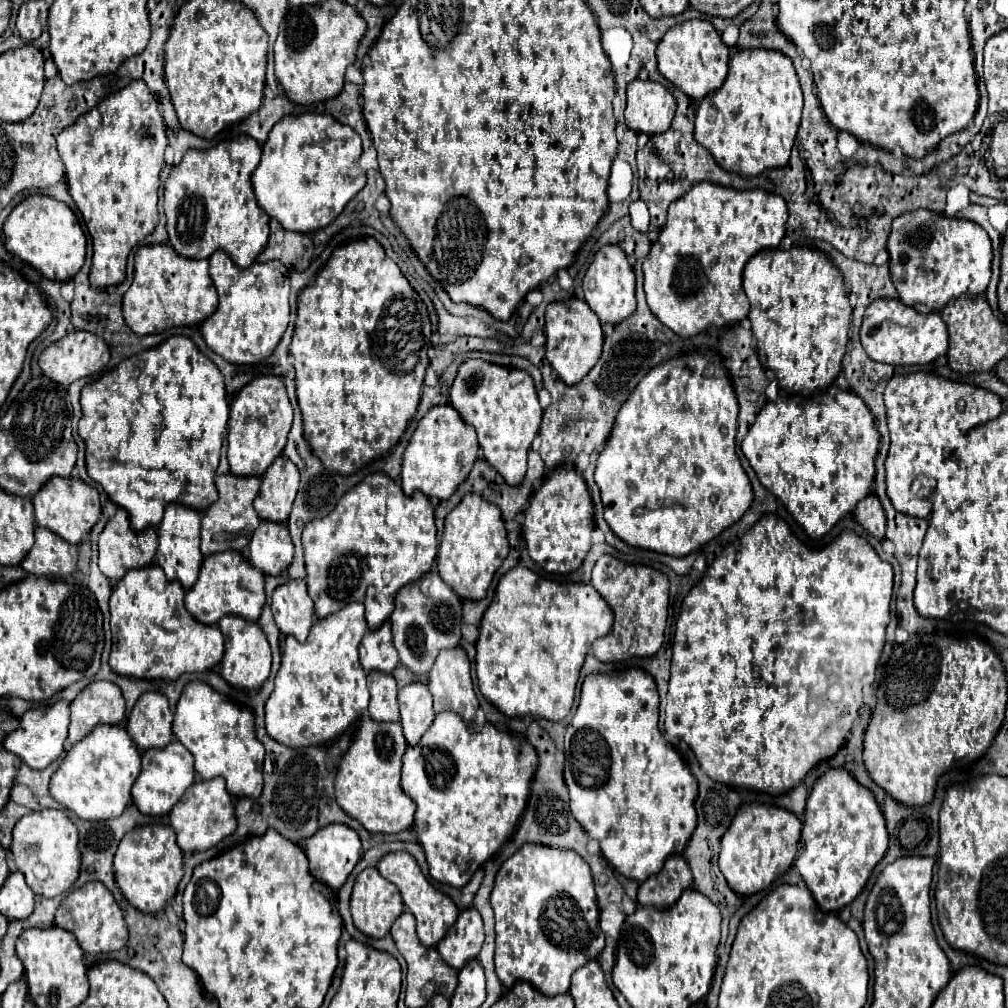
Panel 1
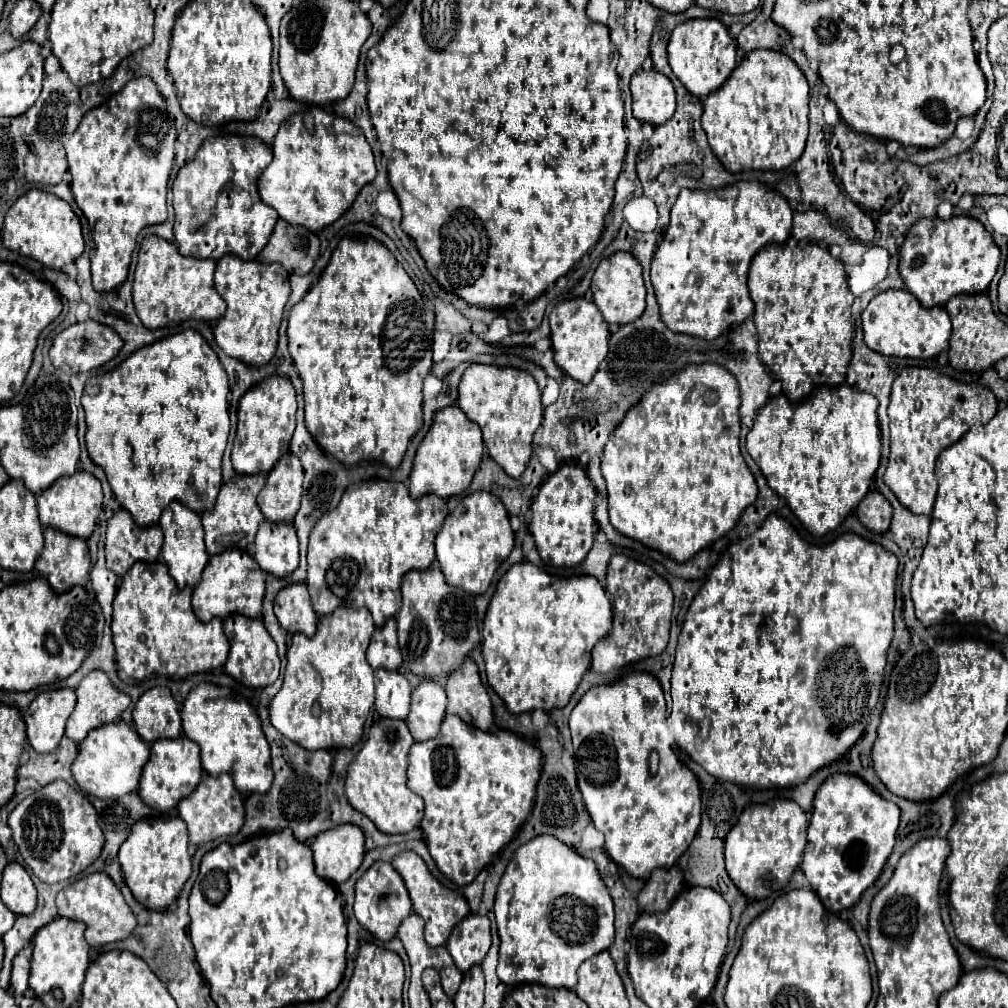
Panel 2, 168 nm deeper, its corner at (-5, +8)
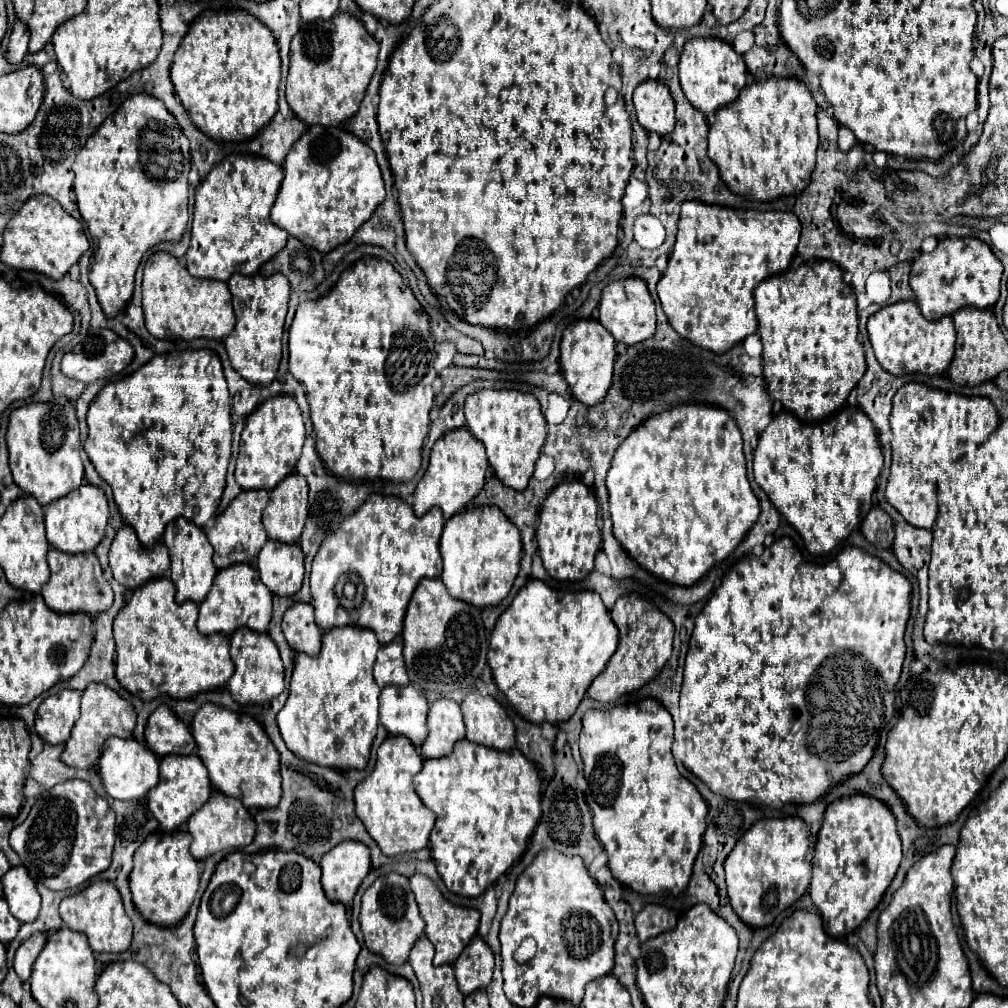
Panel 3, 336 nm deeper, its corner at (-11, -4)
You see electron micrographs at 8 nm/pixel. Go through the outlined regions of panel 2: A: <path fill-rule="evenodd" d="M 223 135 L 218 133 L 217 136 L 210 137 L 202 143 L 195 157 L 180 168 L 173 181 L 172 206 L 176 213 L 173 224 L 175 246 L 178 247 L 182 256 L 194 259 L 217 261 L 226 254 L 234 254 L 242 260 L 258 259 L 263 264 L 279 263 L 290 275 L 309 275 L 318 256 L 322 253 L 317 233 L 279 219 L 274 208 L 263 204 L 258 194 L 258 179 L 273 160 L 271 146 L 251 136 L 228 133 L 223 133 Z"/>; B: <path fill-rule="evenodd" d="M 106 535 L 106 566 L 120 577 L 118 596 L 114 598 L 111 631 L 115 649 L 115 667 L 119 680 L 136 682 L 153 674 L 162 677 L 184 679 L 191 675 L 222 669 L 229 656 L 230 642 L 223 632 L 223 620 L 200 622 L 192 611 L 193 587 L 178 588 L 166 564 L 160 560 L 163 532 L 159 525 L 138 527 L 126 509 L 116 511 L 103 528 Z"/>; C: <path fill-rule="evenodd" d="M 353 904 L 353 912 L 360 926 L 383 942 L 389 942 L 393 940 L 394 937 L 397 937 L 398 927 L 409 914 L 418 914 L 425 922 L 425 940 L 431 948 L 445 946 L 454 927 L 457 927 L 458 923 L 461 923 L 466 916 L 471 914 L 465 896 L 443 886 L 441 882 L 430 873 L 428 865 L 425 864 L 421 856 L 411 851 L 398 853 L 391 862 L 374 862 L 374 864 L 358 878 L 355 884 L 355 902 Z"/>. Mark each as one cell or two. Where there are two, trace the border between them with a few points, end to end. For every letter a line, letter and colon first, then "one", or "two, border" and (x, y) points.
A: two, border (278, 218), (265, 245), (257, 254), (257, 258)
B: two, border (159, 560), (138, 560), (120, 578)
C: two, border (391, 862), (391, 865), (403, 879), (413, 912)

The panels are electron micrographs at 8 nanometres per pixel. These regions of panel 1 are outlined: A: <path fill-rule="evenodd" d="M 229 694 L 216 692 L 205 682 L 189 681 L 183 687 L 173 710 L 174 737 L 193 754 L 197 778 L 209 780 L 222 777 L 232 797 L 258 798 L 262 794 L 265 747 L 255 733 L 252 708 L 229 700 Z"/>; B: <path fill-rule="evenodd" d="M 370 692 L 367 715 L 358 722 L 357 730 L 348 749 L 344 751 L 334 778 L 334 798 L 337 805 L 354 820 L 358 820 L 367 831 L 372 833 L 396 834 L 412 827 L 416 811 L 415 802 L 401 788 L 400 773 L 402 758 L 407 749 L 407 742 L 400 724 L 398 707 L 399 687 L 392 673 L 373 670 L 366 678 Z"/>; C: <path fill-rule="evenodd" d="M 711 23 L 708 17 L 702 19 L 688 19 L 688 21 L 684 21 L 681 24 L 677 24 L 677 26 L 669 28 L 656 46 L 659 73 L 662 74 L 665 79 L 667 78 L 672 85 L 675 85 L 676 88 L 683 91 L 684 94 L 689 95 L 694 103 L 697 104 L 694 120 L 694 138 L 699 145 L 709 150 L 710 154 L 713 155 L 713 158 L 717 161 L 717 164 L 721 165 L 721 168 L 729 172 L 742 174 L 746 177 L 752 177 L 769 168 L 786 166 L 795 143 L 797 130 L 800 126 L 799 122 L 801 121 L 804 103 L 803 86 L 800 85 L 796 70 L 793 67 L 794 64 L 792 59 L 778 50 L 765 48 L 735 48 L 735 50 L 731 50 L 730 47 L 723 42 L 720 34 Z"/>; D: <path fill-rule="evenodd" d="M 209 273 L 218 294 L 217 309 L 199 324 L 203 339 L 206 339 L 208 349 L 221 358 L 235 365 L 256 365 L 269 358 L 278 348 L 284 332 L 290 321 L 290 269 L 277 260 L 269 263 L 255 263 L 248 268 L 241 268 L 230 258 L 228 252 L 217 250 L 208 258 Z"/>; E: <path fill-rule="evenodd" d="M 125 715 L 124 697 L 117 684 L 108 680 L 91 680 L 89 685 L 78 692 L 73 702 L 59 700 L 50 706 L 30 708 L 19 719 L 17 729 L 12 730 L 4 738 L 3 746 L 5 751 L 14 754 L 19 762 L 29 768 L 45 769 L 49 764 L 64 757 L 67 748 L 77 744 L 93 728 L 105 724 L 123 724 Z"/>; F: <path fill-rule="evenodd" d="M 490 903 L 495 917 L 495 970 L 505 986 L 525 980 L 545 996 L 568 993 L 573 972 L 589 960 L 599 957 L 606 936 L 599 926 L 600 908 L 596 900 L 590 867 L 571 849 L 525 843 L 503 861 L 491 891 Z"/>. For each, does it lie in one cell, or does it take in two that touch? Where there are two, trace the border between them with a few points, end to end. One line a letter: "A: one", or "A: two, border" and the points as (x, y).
A: one
B: two, border (366, 715), (377, 721), (399, 721)
C: two, border (731, 50), (727, 72), (722, 83), (716, 89), (710, 91), (697, 104)
D: one
E: two, border (70, 702), (69, 723), (65, 740), (67, 747)
F: one

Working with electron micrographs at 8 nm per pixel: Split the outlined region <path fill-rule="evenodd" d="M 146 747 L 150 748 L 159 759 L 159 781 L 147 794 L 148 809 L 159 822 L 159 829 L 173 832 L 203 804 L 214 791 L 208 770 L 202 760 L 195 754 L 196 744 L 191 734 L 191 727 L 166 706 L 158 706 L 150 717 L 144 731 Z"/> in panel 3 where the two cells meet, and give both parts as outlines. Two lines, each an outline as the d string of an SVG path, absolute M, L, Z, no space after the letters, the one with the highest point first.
M158 706L150 717L144 731L146 747L159 758L168 754L187 755L195 753L196 744L191 727L166 706Z
M168 754L159 759L159 781L148 792L146 799L148 809L159 822L159 829L173 832L207 803L213 791L208 770L198 755Z

